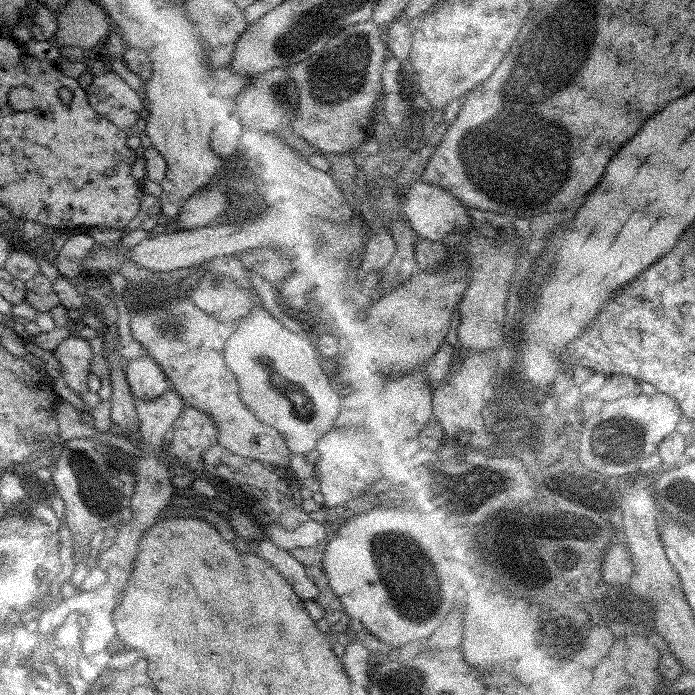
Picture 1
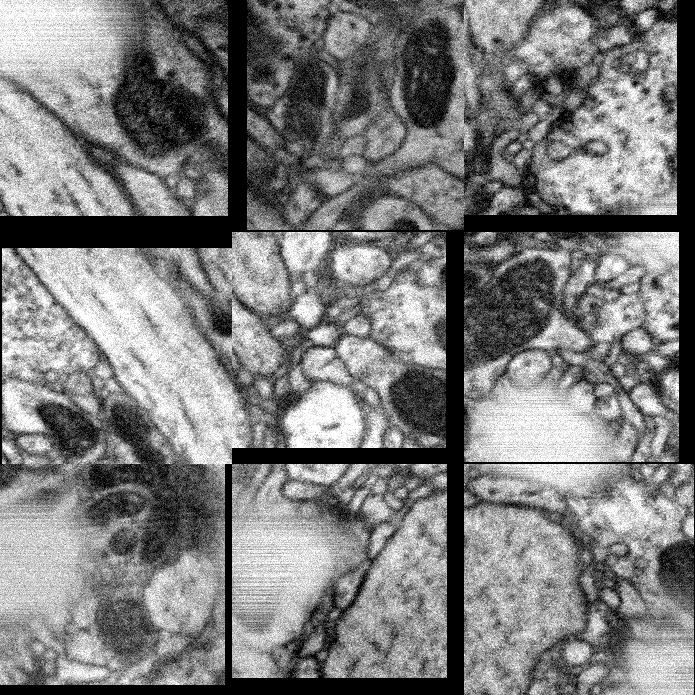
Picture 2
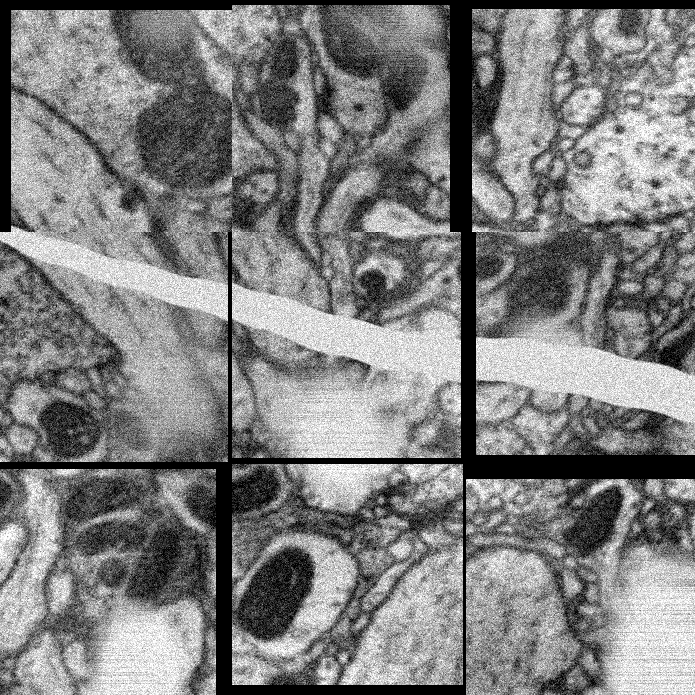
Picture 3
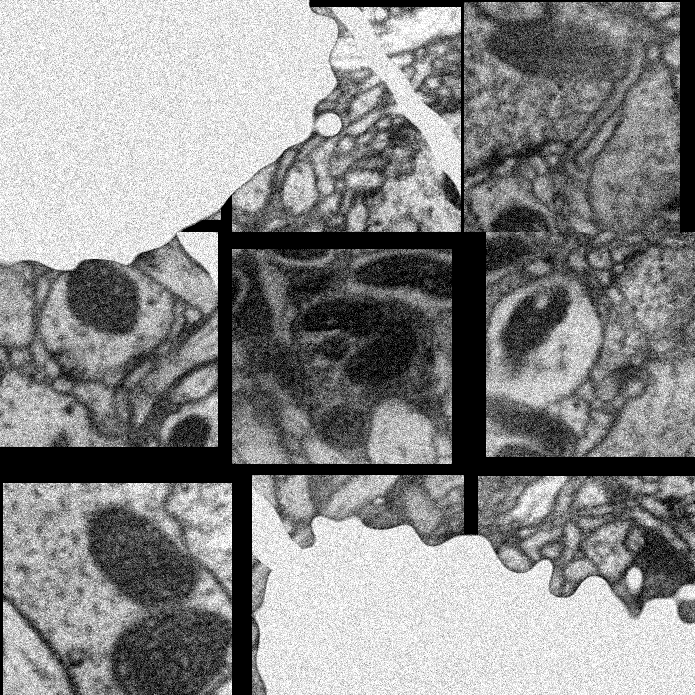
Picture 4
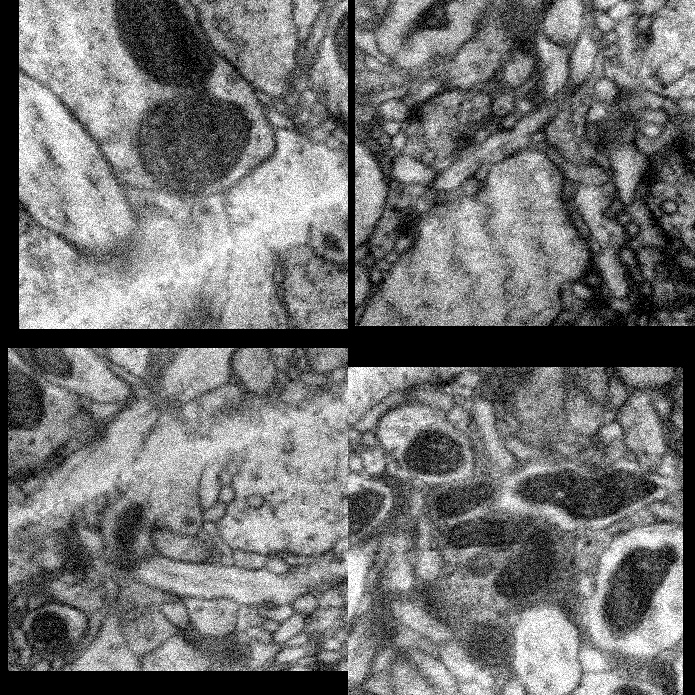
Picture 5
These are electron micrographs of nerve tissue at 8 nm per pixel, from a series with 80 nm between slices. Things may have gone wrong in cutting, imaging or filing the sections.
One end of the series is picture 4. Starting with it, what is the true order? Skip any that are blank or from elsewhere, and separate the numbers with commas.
4, 5, 1, 3, 2

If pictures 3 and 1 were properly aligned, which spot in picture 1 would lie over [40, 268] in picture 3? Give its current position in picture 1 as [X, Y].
[652, 268]

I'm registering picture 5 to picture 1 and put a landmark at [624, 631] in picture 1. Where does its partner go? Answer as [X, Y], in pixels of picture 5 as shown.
[423, 637]

